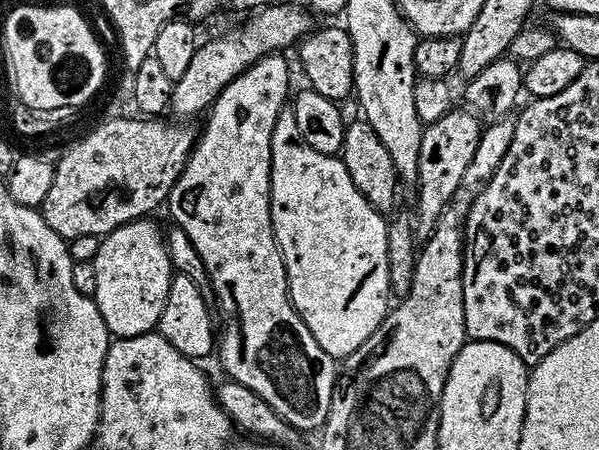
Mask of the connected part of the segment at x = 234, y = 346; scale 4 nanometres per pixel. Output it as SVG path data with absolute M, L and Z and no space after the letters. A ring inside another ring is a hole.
M276 52L266 54L264 58L258 58L248 70L237 75L217 95L215 103L206 111L205 119L207 118L207 123L204 124L203 130L201 126L198 131L189 160L177 180L177 184L173 184L171 195L167 197L165 206L166 209L171 209L170 221L174 225L180 226L185 232L185 236L189 236L189 240L193 240L193 248L197 248L197 256L201 256L201 260L207 269L207 275L211 281L213 302L217 307L218 317L219 314L223 317L223 326L221 322L221 329L217 334L217 358L219 354L219 362L223 365L224 372L227 373L224 375L230 381L245 384L245 388L257 392L257 396L261 396L261 400L265 400L265 404L269 404L275 409L290 426L295 427L300 432L306 432L306 430L318 431L327 422L329 404L333 400L333 392L337 381L337 362L336 359L328 356L325 348L321 348L321 344L317 344L317 340L313 340L313 332L309 332L309 328L295 310L295 305L291 303L291 294L287 291L287 269L283 263L283 253L279 250L278 244L275 243L275 229L271 226L271 141L273 140L273 124L277 124L277 116L283 105L288 101L287 81L291 78L291 70L287 67L287 62L283 57L282 53Z

